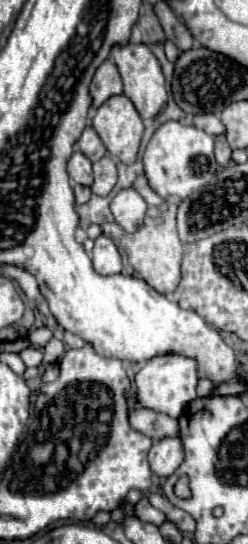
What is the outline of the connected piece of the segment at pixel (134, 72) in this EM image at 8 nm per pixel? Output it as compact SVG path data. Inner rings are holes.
M127 44L123 48L115 46L111 50L111 56L121 72L121 78L123 78L123 86L125 86L125 96L135 104L137 112L141 114L143 120L151 120L155 118L165 102L167 102L167 90L165 90L165 76L163 76L163 70L161 70L161 64L159 60L155 58L155 54L145 46L145 44Z

